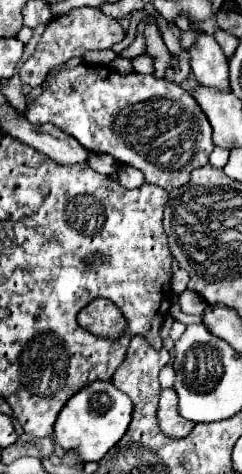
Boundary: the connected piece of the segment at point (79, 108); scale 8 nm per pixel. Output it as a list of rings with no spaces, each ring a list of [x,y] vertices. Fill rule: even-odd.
[[[79,64],[75,68],[61,70],[43,84],[41,96],[29,104],[25,118],[31,124],[51,122],[59,126],[63,132],[77,138],[77,142],[89,152],[111,154],[121,164],[141,170],[147,184],[157,184],[167,192],[185,186],[191,180],[191,172],[205,166],[211,150],[215,148],[211,140],[211,124],[185,88],[165,78],[157,78],[155,74],[119,74],[113,66],[93,68],[91,64]]]

